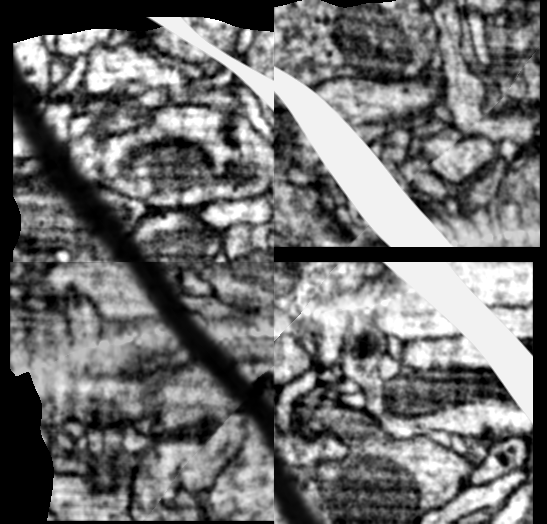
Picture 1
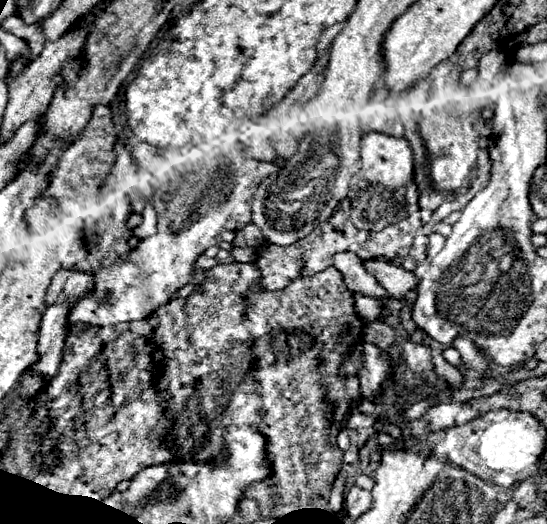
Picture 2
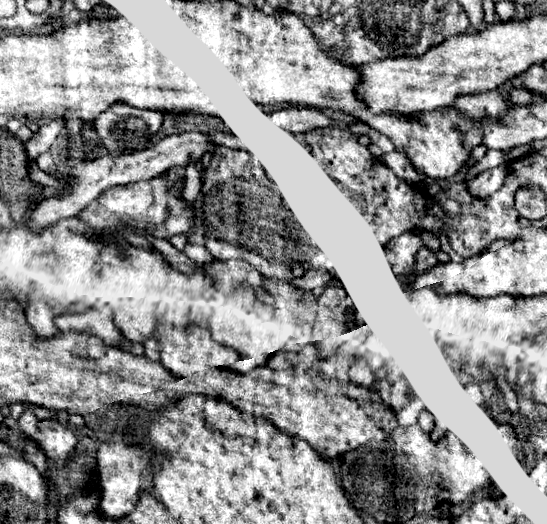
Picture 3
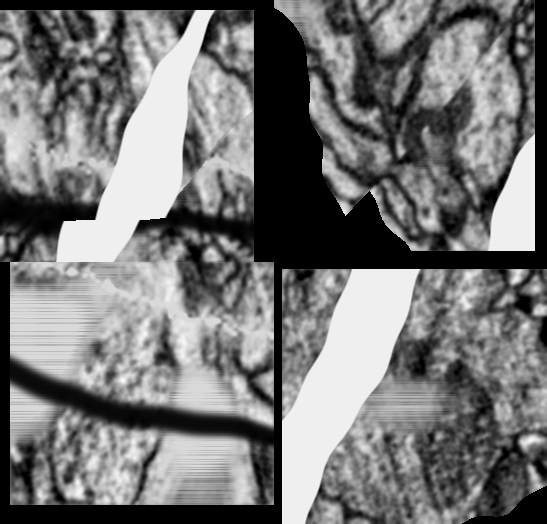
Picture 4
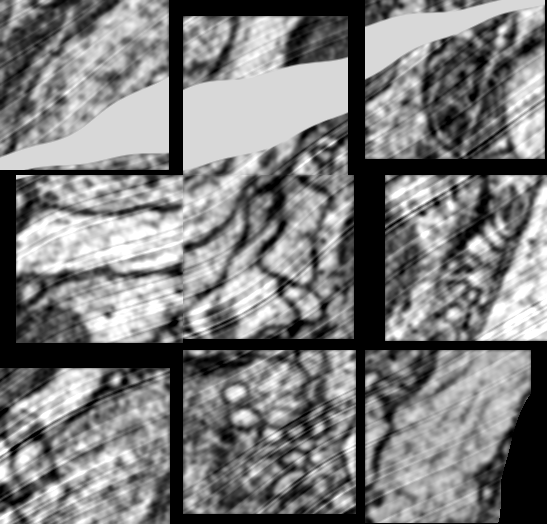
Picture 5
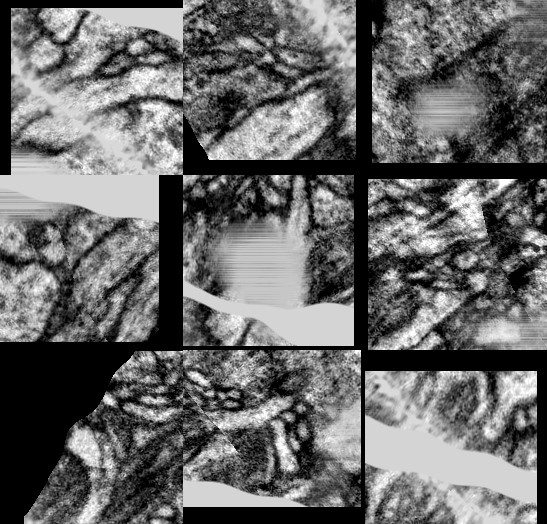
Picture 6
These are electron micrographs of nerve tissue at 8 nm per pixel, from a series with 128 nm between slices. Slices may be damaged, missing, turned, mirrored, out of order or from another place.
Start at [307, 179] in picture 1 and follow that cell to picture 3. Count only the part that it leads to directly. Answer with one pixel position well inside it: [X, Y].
[299, 120]

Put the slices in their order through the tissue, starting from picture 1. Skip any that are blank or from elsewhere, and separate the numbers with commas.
1, 3, 5, 4, 6, 2

